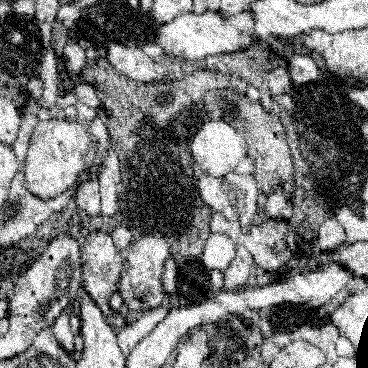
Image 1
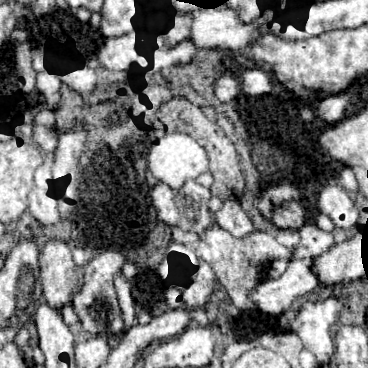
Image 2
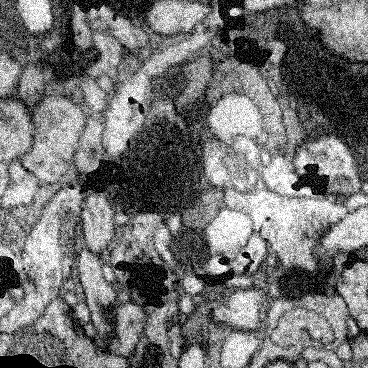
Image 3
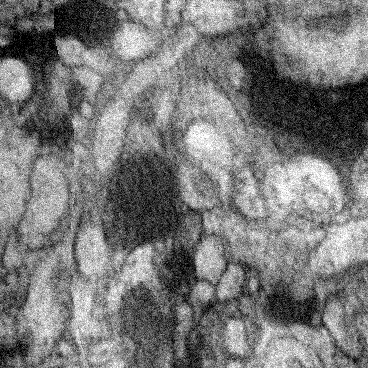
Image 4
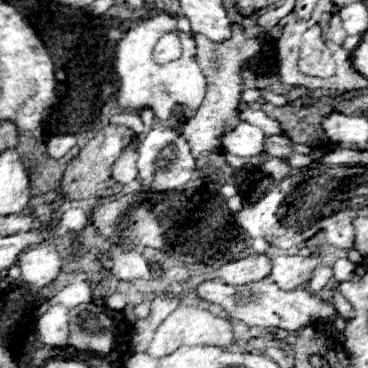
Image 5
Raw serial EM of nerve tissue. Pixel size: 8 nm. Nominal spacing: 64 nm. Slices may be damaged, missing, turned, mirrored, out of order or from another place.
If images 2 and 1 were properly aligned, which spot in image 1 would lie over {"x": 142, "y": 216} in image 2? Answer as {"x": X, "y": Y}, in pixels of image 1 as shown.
{"x": 185, "y": 201}

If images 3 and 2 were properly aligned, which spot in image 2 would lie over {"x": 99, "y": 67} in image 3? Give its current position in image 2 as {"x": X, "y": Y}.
{"x": 45, "y": 109}

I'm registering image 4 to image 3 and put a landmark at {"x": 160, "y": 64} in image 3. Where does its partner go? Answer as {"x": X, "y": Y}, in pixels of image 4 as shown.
{"x": 134, "y": 87}

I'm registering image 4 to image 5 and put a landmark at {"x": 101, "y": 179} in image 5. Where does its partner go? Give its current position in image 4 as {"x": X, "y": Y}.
{"x": 192, "y": 110}

